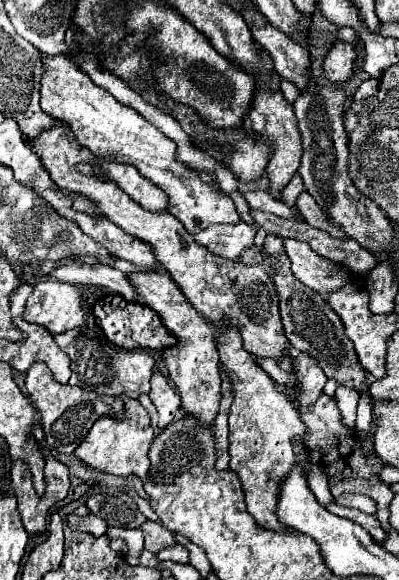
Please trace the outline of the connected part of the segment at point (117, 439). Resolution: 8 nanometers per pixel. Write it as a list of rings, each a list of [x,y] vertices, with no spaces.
[[[126,397],[124,421],[114,421],[112,417],[102,417],[100,421],[96,421],[92,425],[90,433],[86,435],[84,443],[74,451],[74,455],[86,467],[92,467],[96,471],[104,471],[104,473],[120,475],[120,477],[136,475],[144,481],[146,475],[148,475],[148,469],[150,469],[148,451],[150,451],[150,445],[152,445],[152,437],[154,437],[154,431],[150,427],[148,411],[140,405],[140,401]]]

